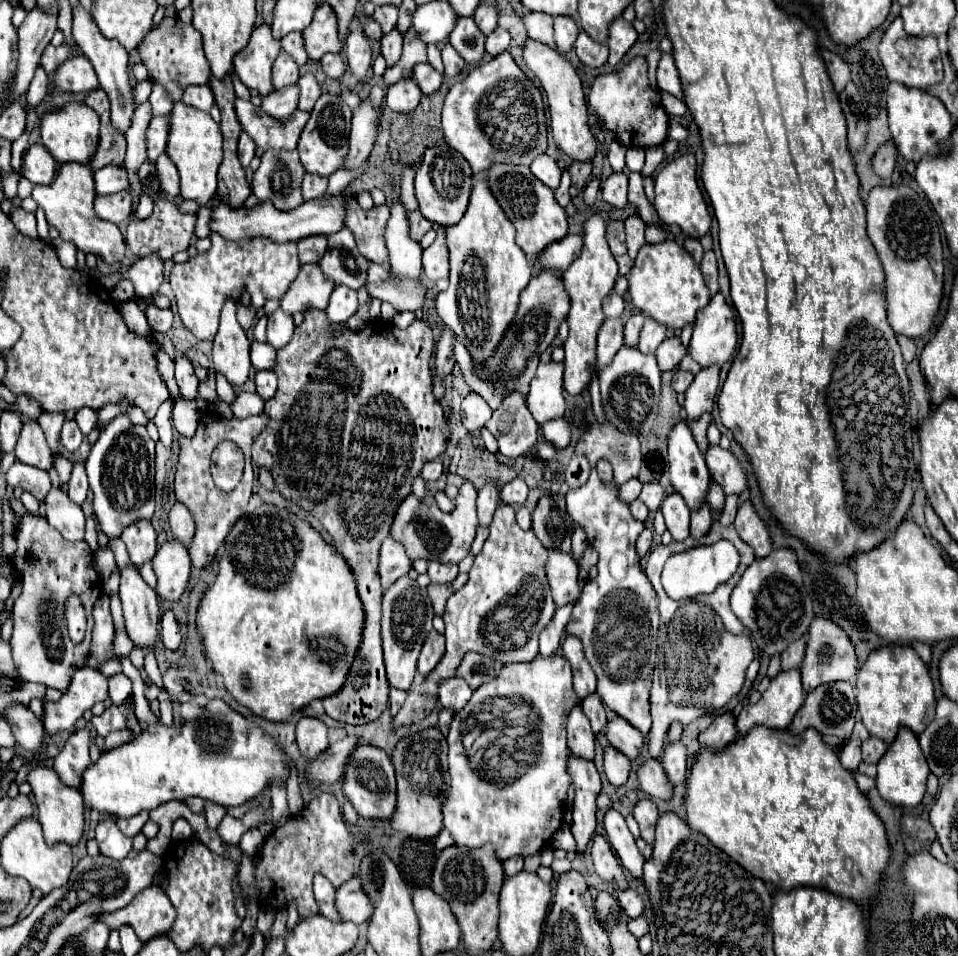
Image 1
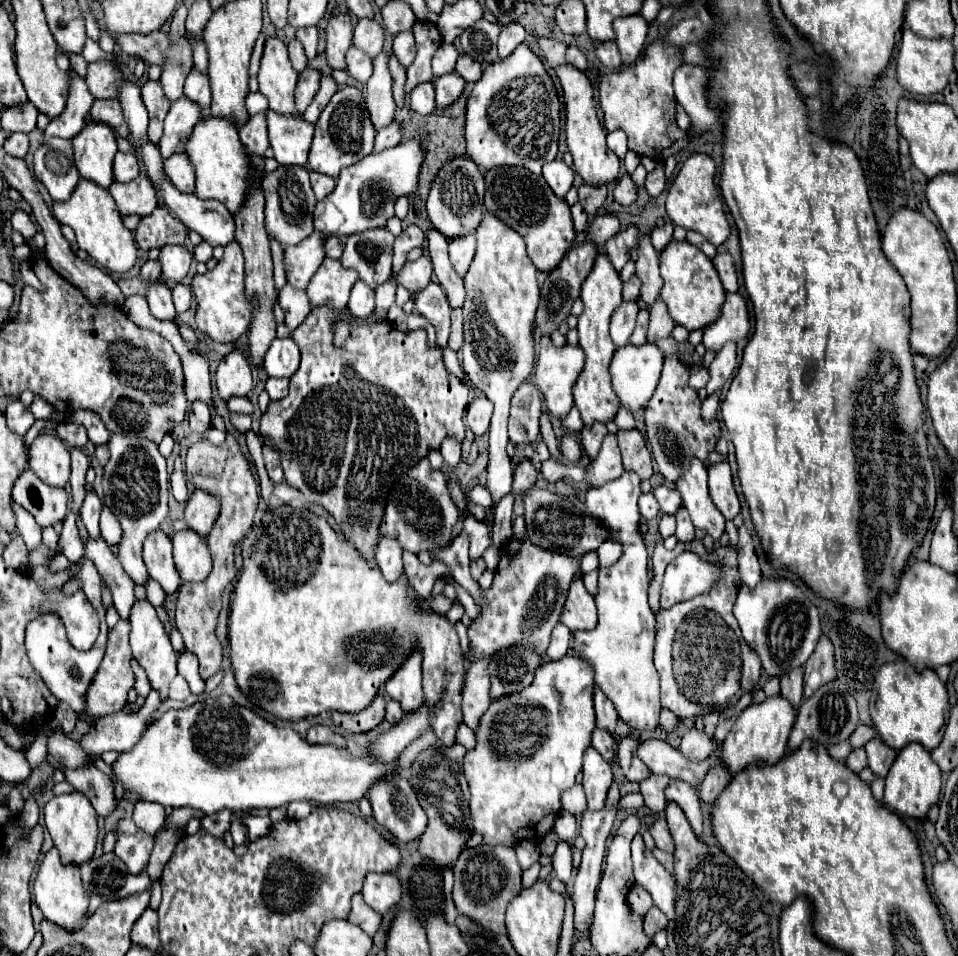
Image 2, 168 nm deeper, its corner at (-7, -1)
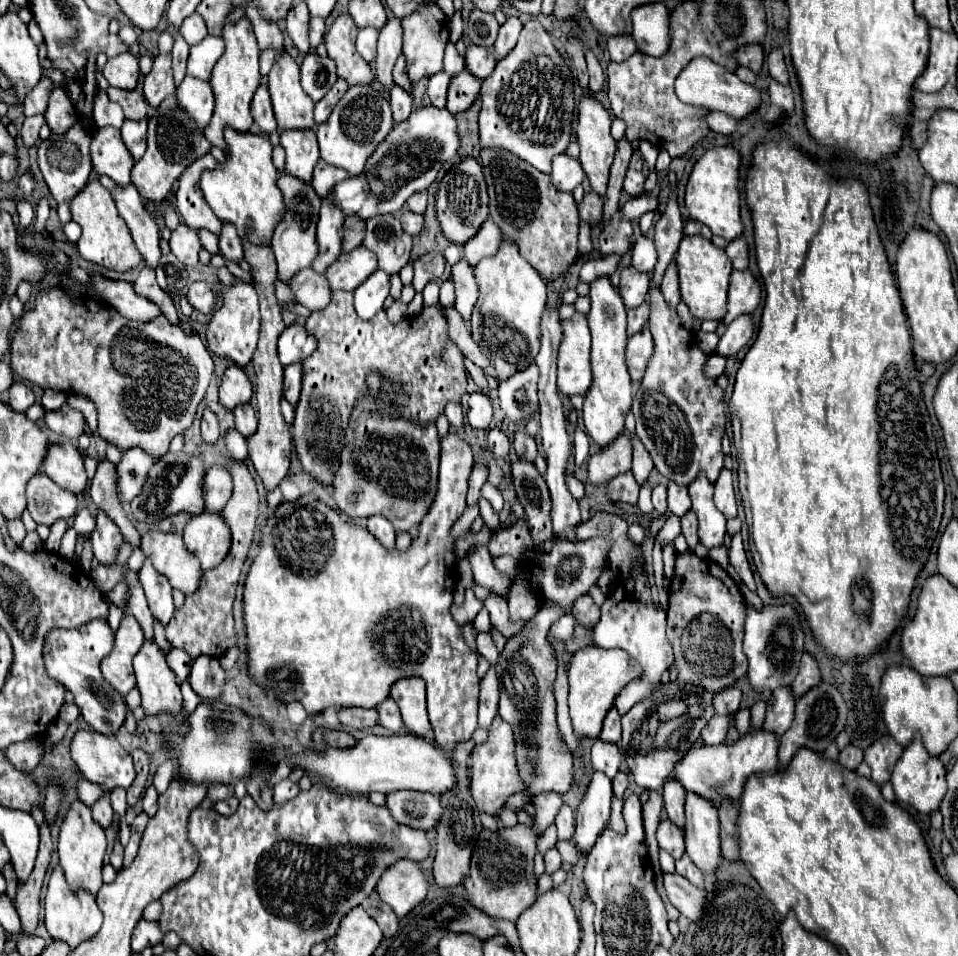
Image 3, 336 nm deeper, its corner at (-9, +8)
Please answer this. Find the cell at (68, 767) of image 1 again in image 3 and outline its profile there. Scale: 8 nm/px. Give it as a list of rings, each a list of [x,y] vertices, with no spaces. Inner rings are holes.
[[[102,789],[102,791],[104,791],[102,797],[92,805],[92,815],[102,827],[108,827],[114,821],[114,811],[110,805],[110,791],[108,789]]]

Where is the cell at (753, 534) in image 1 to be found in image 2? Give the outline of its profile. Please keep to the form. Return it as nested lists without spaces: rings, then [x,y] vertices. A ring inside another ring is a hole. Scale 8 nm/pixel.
[[[744,526],[740,528],[740,540],[738,540],[738,570],[740,570],[742,584],[748,588],[754,588],[762,578],[760,562],[754,552],[754,540]]]

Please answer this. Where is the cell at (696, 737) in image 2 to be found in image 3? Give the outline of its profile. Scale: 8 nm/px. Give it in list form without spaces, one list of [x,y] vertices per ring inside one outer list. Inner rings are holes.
[[[712,717],[706,727],[702,729],[702,741],[706,745],[718,745],[724,743],[728,731],[728,717]]]

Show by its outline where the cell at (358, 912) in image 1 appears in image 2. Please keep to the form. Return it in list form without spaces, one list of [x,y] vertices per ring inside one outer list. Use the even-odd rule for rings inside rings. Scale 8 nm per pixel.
[[[370,872],[364,880],[362,896],[368,906],[376,908],[380,914],[388,912],[392,906],[400,904],[402,884],[396,874],[378,874]]]

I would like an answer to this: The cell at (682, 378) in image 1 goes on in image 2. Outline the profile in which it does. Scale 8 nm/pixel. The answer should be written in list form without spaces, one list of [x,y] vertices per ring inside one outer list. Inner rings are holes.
[[[702,364],[692,366],[692,372],[690,372],[690,384],[692,384],[692,388],[700,390],[700,388],[704,388],[708,384],[708,380],[710,380],[708,368],[704,368]]]

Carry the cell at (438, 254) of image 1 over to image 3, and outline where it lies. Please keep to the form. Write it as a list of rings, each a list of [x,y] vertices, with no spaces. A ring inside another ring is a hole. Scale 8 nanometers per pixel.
[[[486,219],[486,223],[482,223],[482,231],[478,231],[478,235],[474,235],[474,239],[470,239],[470,243],[462,245],[464,259],[468,263],[476,265],[482,257],[494,255],[500,241],[502,241],[500,229],[494,225],[492,219]]]

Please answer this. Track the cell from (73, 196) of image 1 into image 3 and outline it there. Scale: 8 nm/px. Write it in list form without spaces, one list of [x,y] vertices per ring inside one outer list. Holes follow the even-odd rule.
[[[92,177],[86,187],[70,201],[70,211],[72,211],[72,221],[76,221],[82,227],[82,235],[76,243],[78,253],[98,265],[104,265],[114,271],[130,271],[132,267],[142,263],[142,255],[134,247],[132,235],[124,223],[124,219],[118,215],[116,203],[110,195],[110,191],[96,179]]]

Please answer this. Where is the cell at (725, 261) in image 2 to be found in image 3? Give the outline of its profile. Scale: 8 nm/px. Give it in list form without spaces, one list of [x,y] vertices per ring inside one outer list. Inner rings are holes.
[[[736,237],[734,241],[730,241],[726,247],[724,247],[728,259],[732,261],[734,269],[738,271],[744,271],[748,267],[748,245],[742,237]]]

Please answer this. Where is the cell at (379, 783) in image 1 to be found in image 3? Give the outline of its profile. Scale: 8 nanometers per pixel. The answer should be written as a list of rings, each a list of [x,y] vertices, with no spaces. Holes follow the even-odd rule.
[[[394,791],[386,795],[386,807],[398,823],[422,831],[434,829],[442,817],[438,797],[424,791]]]

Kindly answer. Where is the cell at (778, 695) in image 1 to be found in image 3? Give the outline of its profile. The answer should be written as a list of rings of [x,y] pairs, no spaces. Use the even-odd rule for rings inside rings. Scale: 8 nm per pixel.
[[[756,727],[744,735],[740,735],[734,743],[726,745],[694,745],[686,755],[674,765],[672,777],[684,785],[684,789],[694,791],[708,801],[718,801],[720,797],[728,797],[738,801],[742,795],[742,785],[748,775],[754,773],[772,773],[778,769],[778,737],[774,731],[766,731],[764,727]]]

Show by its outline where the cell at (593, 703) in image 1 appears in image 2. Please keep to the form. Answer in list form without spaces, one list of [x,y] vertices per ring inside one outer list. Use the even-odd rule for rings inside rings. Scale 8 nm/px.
[[[596,728],[594,734],[592,734],[592,748],[594,748],[598,754],[602,754],[602,758],[604,758],[608,764],[614,764],[616,752],[614,752],[614,738],[612,738],[610,734],[604,734],[604,732],[600,732],[600,728]]]

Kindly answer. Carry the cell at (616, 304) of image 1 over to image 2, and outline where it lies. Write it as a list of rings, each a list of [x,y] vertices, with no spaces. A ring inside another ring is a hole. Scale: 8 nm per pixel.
[[[632,274],[632,278],[628,282],[624,282],[624,300],[636,300],[640,296],[640,278],[636,274]]]

